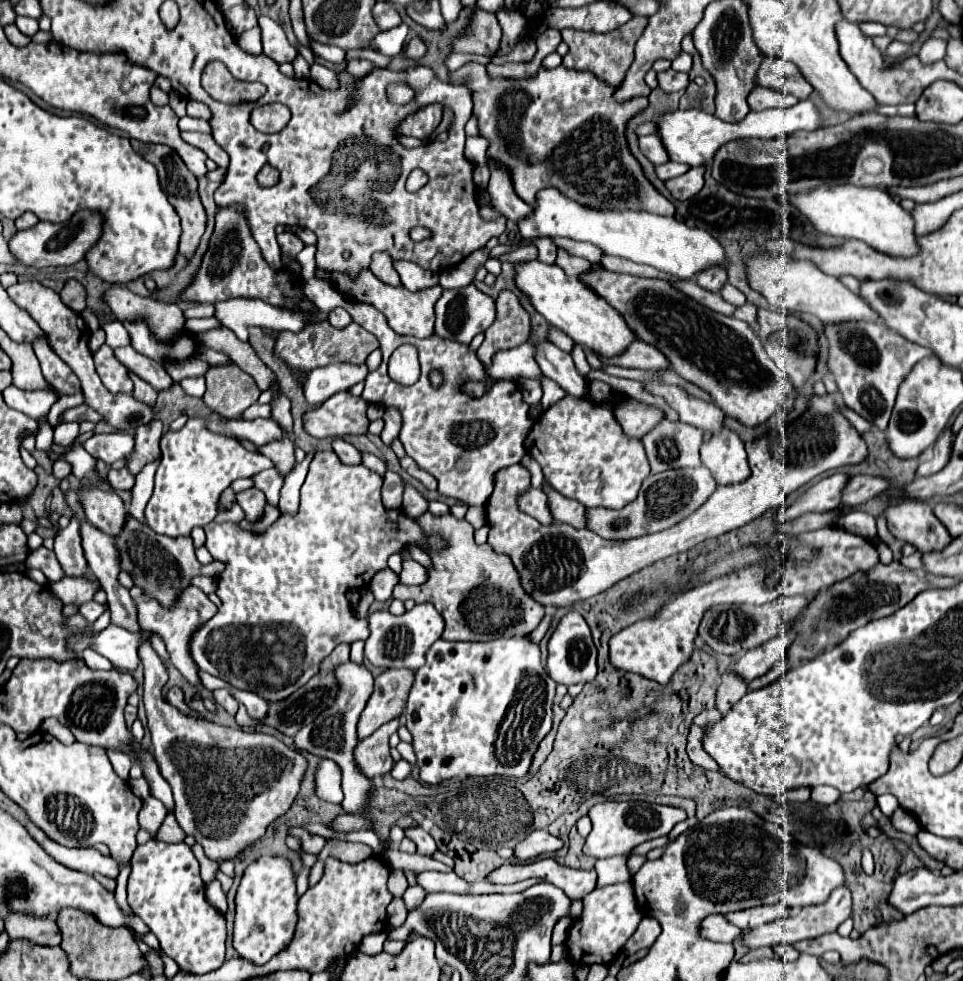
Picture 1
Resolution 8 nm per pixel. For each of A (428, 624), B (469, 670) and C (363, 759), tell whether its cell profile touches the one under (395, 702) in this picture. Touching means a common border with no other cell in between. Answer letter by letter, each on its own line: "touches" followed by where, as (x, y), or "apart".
A: touches (399, 668)
B: touches (408, 694)
C: touches (379, 727)

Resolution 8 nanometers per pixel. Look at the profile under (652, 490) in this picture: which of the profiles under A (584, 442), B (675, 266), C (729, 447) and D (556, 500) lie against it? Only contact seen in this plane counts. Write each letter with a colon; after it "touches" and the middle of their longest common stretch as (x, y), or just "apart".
A: touches (625, 505)
B: apart
C: touches (711, 472)
D: touches (585, 518)

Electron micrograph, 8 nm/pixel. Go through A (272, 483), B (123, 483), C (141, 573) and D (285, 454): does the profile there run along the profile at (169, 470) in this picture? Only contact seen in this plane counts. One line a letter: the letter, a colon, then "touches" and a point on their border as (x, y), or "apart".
A: touches (261, 471)
B: apart
C: touches (164, 534)
D: touches (268, 457)

